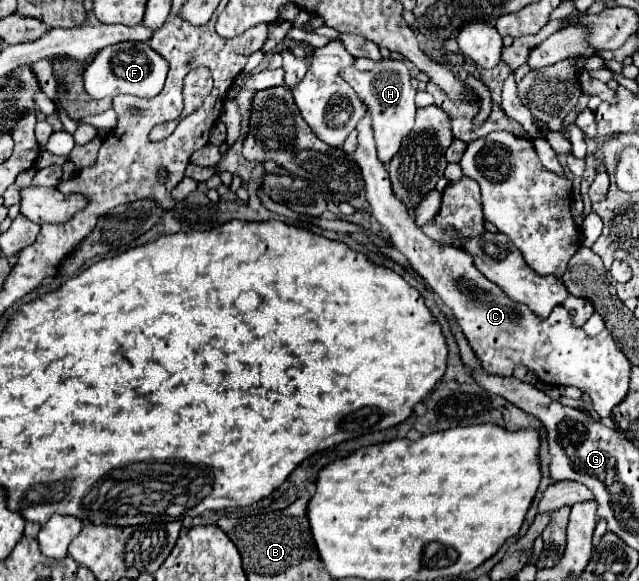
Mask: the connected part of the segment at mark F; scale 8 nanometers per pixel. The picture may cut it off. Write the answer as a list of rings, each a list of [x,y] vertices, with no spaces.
[[[120,42],[102,48],[84,70],[84,88],[90,98],[114,98],[116,94],[134,94],[140,98],[156,96],[166,80],[168,62],[160,58],[146,42]]]

